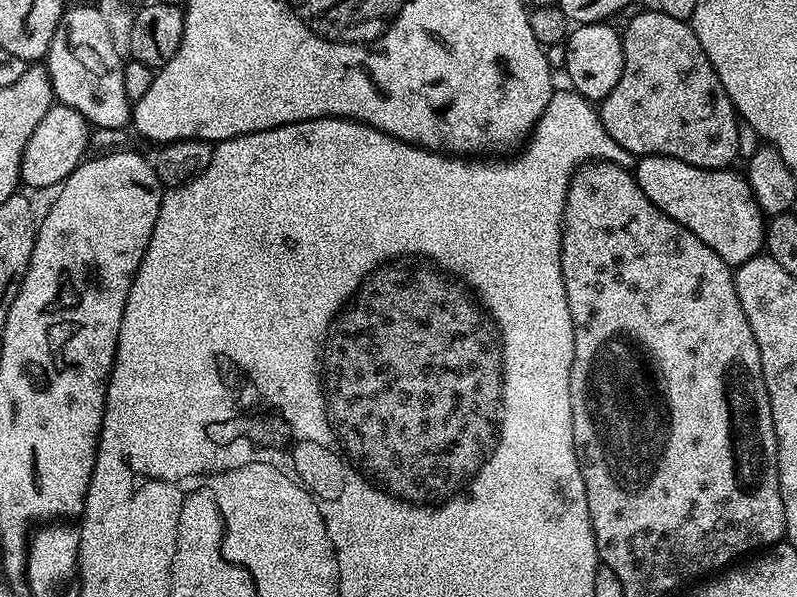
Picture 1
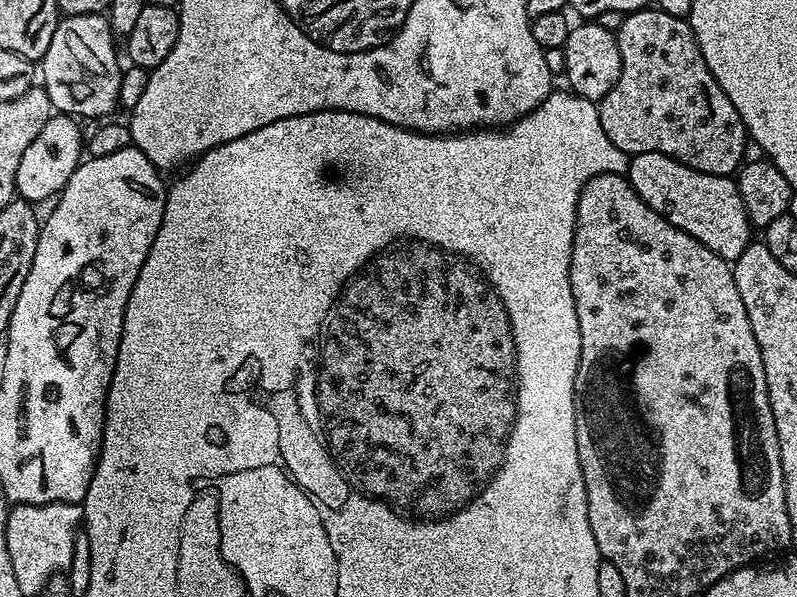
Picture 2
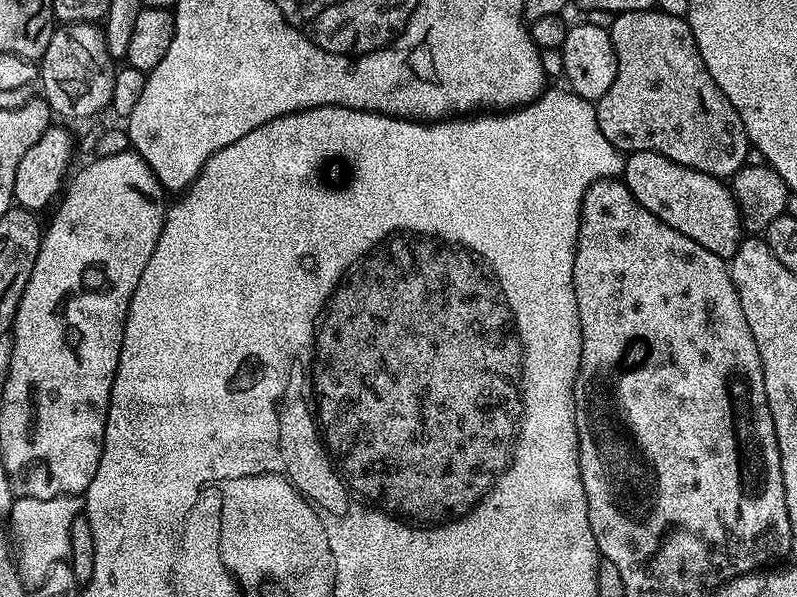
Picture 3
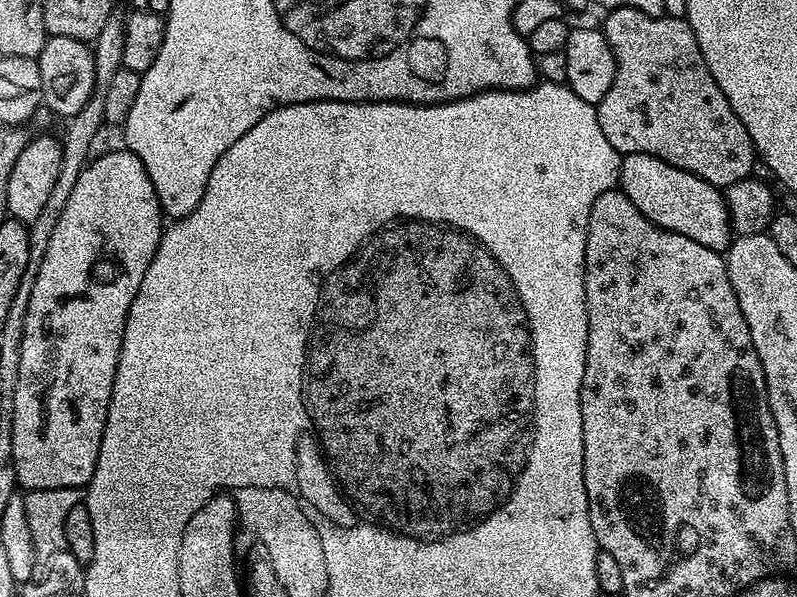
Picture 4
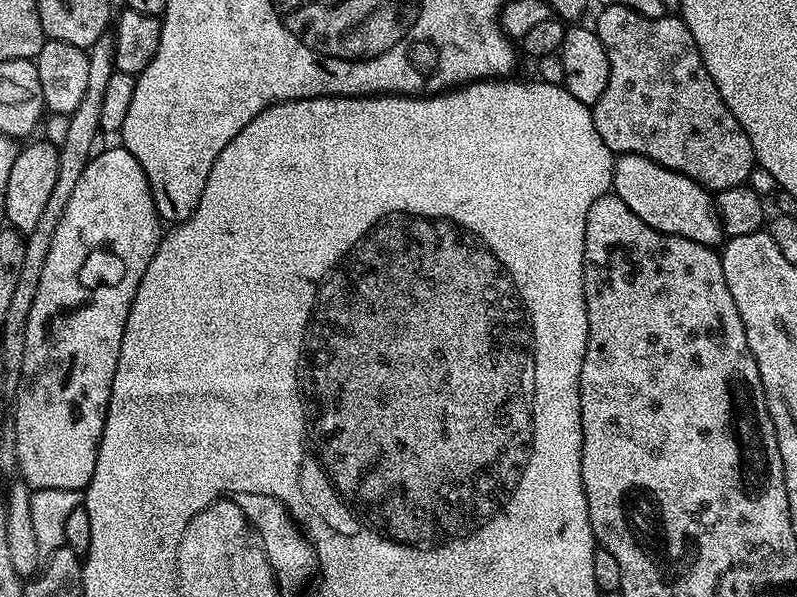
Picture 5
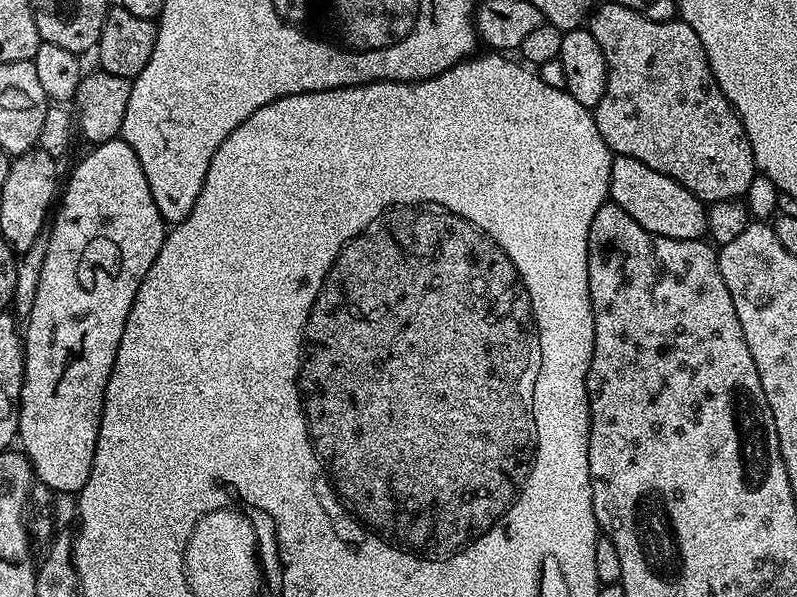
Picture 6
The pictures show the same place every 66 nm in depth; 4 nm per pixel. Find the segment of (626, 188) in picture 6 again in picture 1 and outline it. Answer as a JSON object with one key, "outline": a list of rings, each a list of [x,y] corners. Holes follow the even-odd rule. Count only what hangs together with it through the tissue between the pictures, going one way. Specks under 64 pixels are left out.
{"outline":[[[642,156],[636,161],[634,175],[646,198],[650,198],[650,202],[654,202],[654,206],[658,206],[662,214],[690,230],[690,234],[702,238],[702,242],[706,242],[706,246],[710,246],[710,250],[714,250],[714,254],[718,254],[722,262],[730,266],[739,266],[750,262],[750,258],[761,255],[765,247],[766,217],[761,212],[747,179],[741,173],[739,176],[732,171],[728,168],[690,166],[678,158],[669,156]]]}

